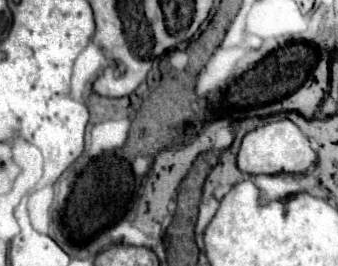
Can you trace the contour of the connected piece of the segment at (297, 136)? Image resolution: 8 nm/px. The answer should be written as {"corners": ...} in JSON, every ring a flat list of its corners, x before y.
{"corners":[[282,119,250,131,242,139,238,153,238,169,250,175,276,175,276,173,304,173,316,163,316,151,308,137,290,121]]}

